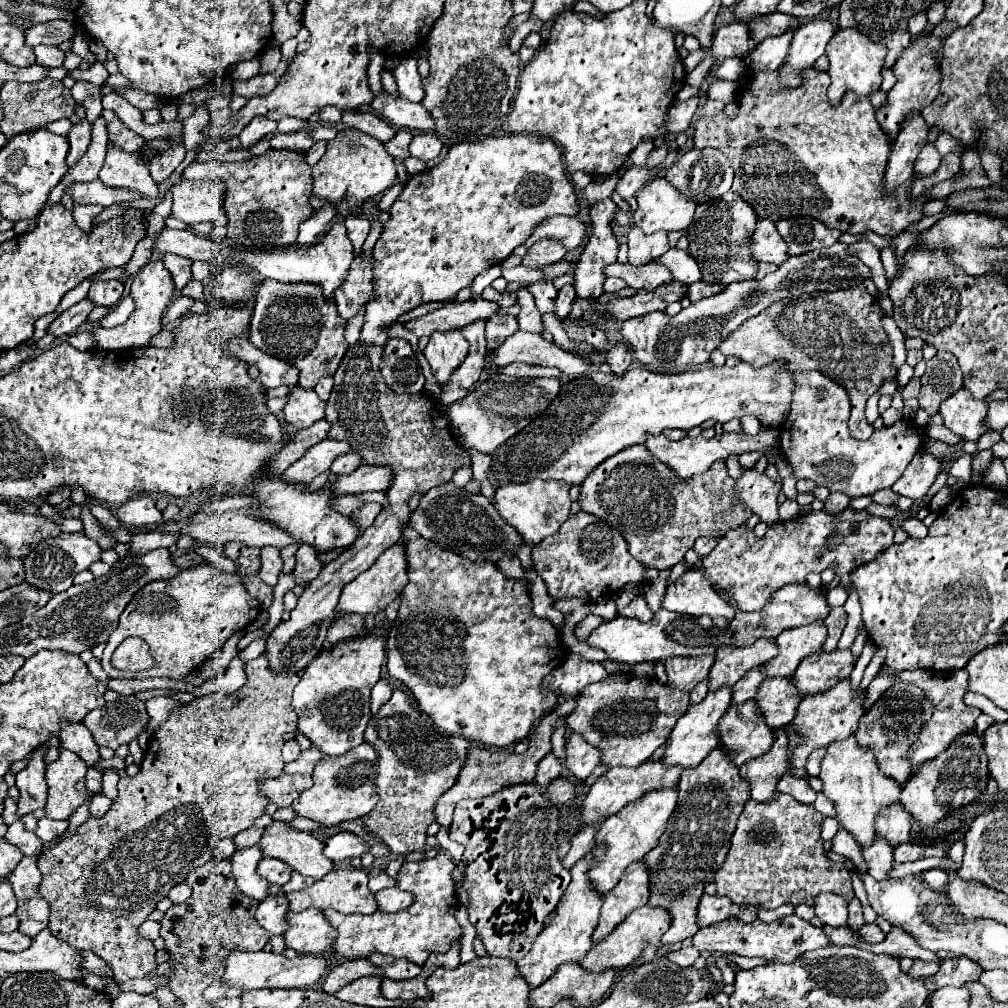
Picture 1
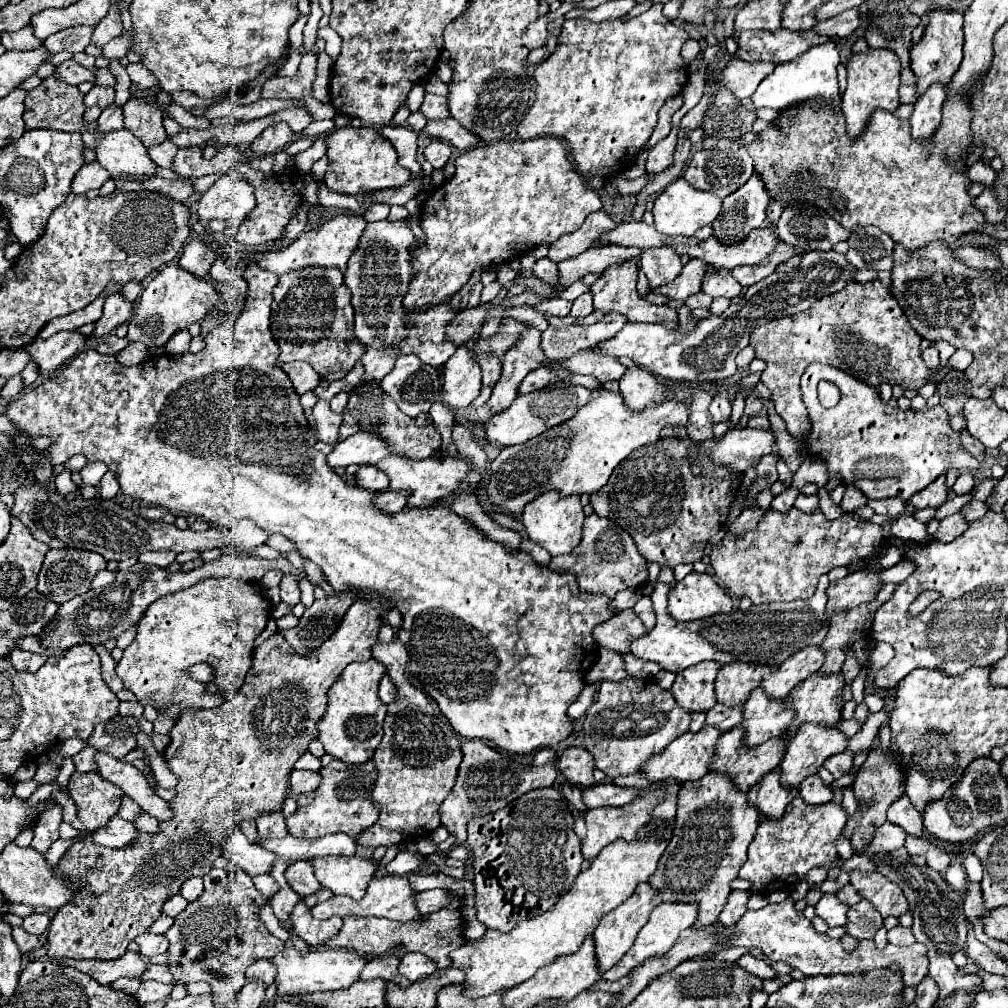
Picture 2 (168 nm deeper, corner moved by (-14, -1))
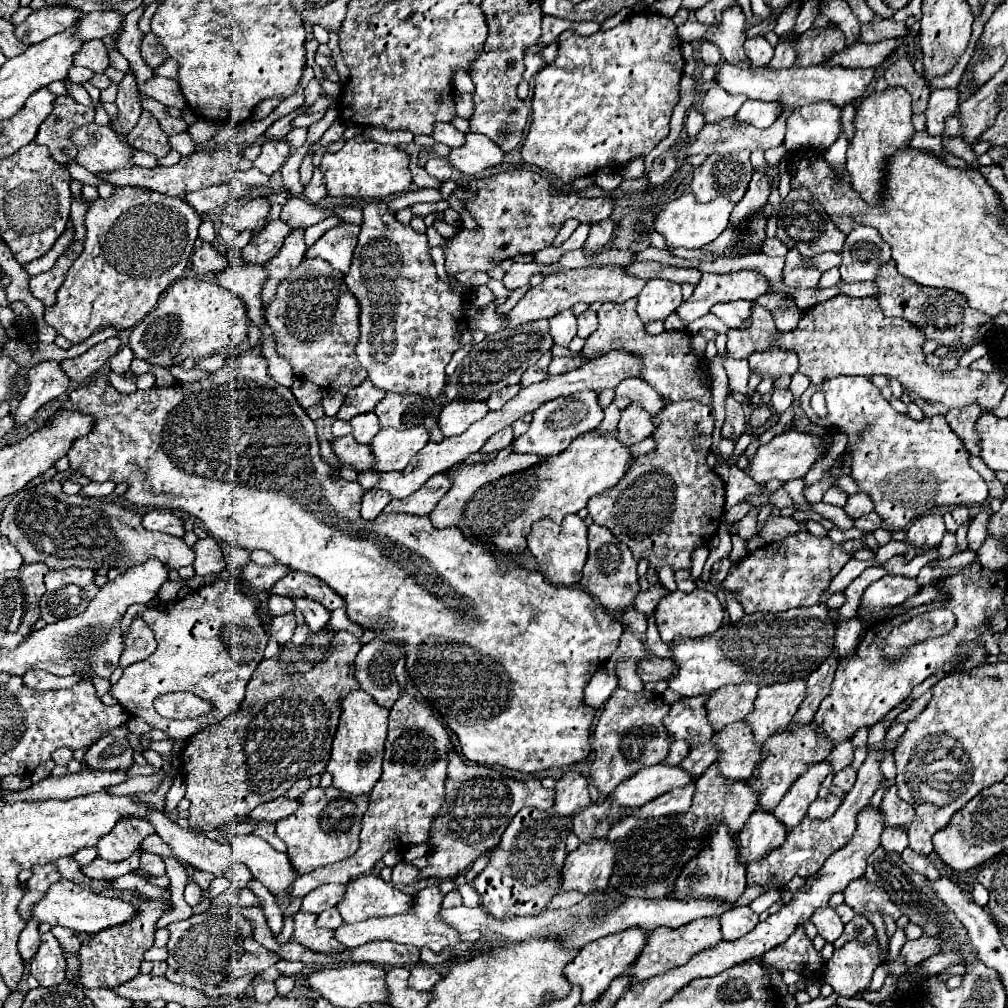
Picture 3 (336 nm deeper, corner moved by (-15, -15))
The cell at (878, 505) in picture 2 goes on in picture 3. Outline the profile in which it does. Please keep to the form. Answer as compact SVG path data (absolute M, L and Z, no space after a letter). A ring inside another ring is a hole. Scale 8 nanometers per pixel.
M871 512L871 514L861 516L859 520L855 520L855 528L857 528L857 526L859 526L859 530L863 530L863 532L873 532L873 530L885 526L885 522L883 522L883 518L879 518L879 514Z

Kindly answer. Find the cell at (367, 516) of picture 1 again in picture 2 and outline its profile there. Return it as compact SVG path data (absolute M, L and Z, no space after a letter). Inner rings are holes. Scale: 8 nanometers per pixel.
M386 490L386 492L382 492L382 494L376 496L374 504L376 504L380 510L384 510L384 512L394 514L394 512L402 510L402 508L408 504L408 496L410 496L410 494L406 494L404 490L396 490L396 492Z

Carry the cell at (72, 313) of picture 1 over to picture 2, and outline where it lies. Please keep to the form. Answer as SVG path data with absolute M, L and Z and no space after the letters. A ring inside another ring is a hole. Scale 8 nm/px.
M58 332L48 340L36 338L26 346L26 352L30 354L30 360L38 366L38 372L42 376L50 376L56 370L60 370L72 356L78 354L78 350L84 350L86 336L72 332Z

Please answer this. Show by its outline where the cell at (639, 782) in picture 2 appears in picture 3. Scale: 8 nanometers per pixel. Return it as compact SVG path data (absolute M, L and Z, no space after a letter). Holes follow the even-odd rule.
M607 797L607 800L603 804L589 804L585 810L581 810L579 814L573 816L573 832L581 838L581 842L587 842L591 840L595 834L599 838L607 836L609 830L611 830L611 822L607 820L607 812L609 812L609 806L611 804L611 798Z

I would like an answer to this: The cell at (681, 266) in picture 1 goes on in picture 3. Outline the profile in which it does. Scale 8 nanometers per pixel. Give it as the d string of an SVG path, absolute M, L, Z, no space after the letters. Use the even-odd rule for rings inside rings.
M737 300L737 302L727 302L727 304L715 304L711 312L721 318L729 328L739 328L741 320L749 318L753 302L747 300Z

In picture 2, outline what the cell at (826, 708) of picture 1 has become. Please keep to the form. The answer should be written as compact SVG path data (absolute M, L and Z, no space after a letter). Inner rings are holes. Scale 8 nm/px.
M804 724L792 738L780 764L780 780L784 788L798 790L802 780L816 774L826 758L846 750L848 738L838 726L826 728L820 724Z

